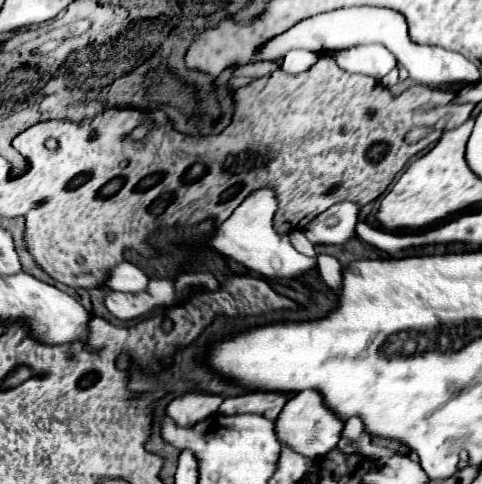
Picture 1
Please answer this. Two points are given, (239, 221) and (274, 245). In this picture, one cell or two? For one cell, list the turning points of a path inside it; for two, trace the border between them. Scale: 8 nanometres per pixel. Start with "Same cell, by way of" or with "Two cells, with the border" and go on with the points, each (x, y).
Same cell, by way of (254, 240)

